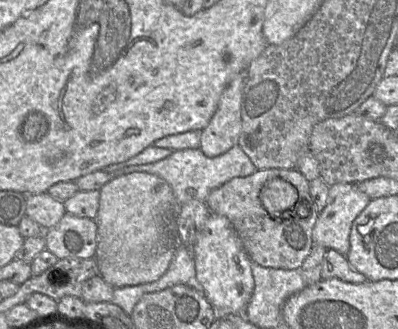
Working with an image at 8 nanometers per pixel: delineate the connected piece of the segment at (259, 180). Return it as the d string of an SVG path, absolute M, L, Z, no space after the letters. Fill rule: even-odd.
M271 168L258 170L246 177L235 177L222 186L212 190L205 201L210 211L214 214L226 217L232 224L241 243L247 252L251 261L270 268L280 269L299 269L306 257L309 255L313 246L312 232L319 213L316 210L314 201L309 191L309 181L297 169ZM273 178L282 178L291 183L298 190L298 201L296 205L290 209L295 216L292 219L283 219L282 217L273 218L263 207L260 200L260 191L265 183Z

